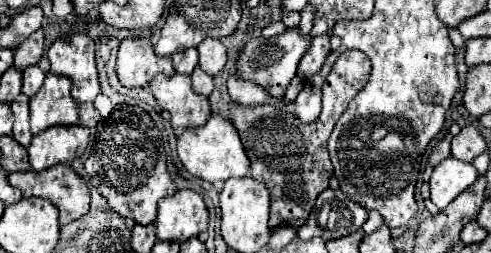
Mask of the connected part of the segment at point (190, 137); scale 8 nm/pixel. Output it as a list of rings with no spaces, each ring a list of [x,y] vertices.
[[[211,114],[207,124],[201,128],[183,130],[181,136],[177,138],[177,156],[189,174],[193,174],[201,180],[207,180],[211,184],[225,182],[229,178],[249,176],[249,168],[251,168],[251,162],[245,154],[245,148],[241,144],[237,130],[233,128],[233,124],[227,118],[223,118],[219,114]]]

